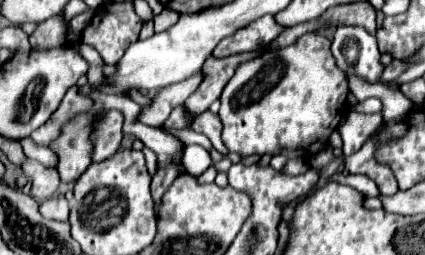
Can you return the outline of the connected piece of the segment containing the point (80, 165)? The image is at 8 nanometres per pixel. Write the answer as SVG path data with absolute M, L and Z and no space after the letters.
M90 110L86 114L76 114L72 120L62 124L60 136L50 142L50 150L56 154L56 170L62 182L74 182L92 164L94 142L92 132L100 120L100 110Z

